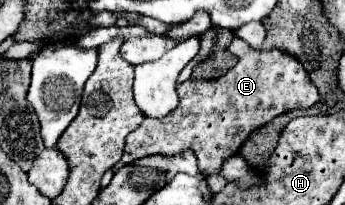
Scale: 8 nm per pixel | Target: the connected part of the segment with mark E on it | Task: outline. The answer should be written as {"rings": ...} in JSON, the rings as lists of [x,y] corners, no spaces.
{"rings":[[[234,38],[230,52],[238,56],[238,64],[216,80],[186,80],[176,86],[180,104],[164,118],[146,118],[128,138],[122,160],[114,172],[138,158],[150,154],[176,156],[192,150],[198,158],[198,170],[204,176],[220,174],[224,160],[234,156],[248,136],[272,118],[288,110],[308,110],[320,102],[316,86],[310,82],[306,70],[280,50],[254,50],[248,42]]]}

